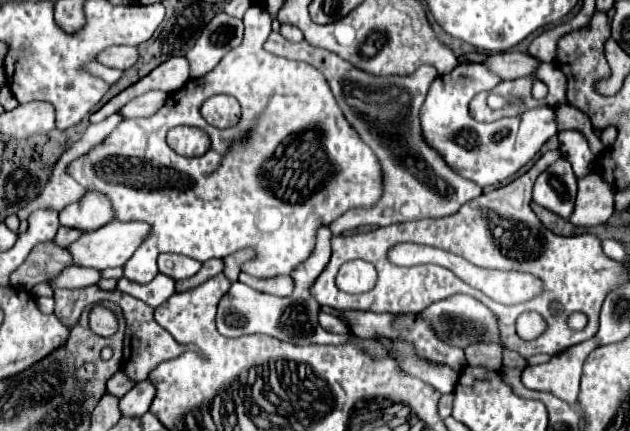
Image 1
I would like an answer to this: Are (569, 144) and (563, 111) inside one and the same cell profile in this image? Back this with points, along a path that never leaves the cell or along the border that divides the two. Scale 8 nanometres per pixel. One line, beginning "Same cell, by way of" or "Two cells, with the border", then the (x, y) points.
Two cells, with the border (559, 131), (580, 131), (580, 133), (582, 133), (582, 135), (586, 137), (586, 141), (589, 143), (593, 155), (596, 156)

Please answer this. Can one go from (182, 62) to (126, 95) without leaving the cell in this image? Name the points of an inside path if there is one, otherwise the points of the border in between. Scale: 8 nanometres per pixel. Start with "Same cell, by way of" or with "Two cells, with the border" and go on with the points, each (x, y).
Same cell, by way of (165, 81)

